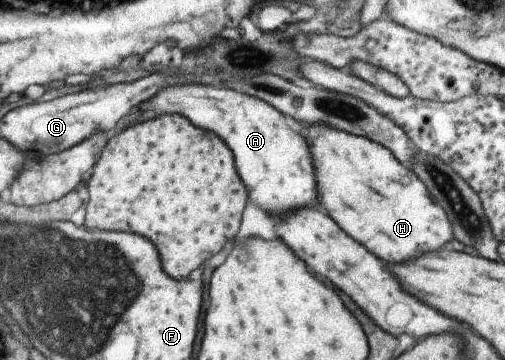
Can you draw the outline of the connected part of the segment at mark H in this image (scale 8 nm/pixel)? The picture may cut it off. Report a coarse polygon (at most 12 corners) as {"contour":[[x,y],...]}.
{"contour":[[326,122],[301,131],[318,203],[386,263],[448,247],[412,169]]}

